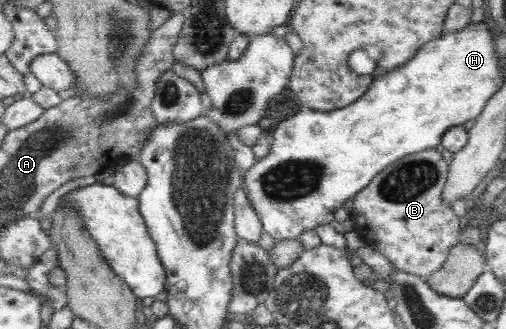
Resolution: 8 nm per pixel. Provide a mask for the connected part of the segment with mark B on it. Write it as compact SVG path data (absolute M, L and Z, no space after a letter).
M426 149L415 154L402 156L385 166L366 188L361 188L352 198L350 219L356 225L358 236L370 248L377 250L390 262L393 268L415 274L421 278L430 276L443 265L448 251L458 241L464 220L460 219L441 199L441 190L447 177L447 162L434 149Z

